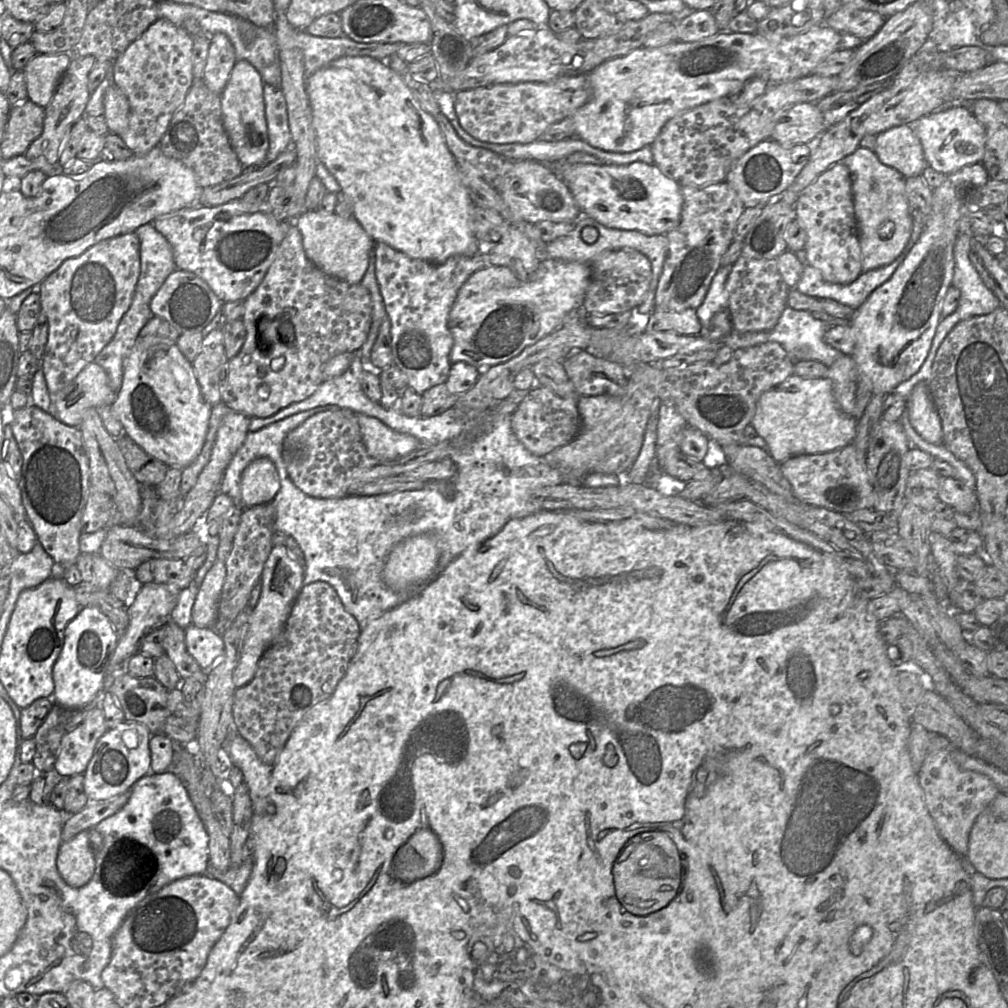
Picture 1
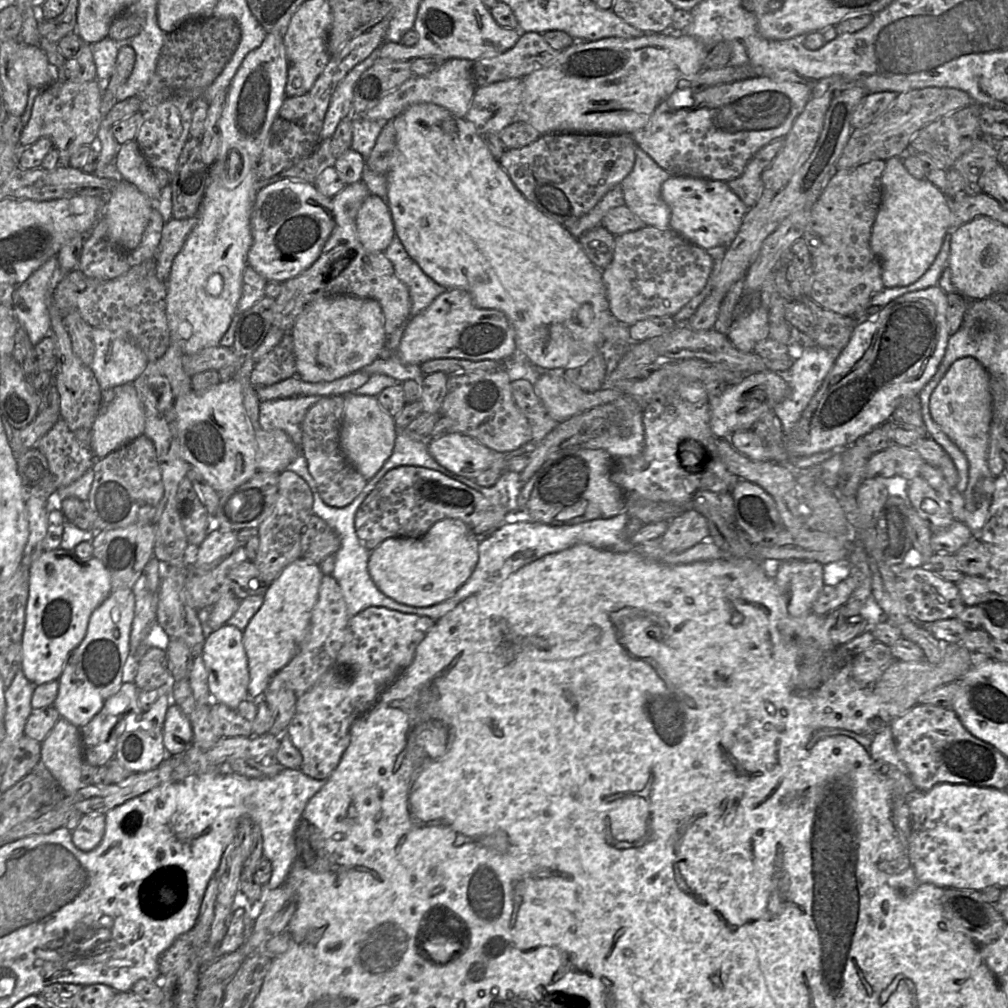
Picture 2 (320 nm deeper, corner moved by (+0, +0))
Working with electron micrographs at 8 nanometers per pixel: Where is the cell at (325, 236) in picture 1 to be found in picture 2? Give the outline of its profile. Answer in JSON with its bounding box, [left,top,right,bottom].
[356,194,395,252]

